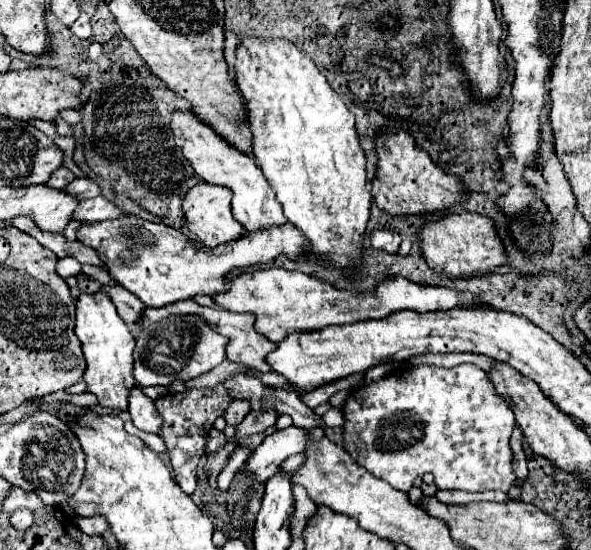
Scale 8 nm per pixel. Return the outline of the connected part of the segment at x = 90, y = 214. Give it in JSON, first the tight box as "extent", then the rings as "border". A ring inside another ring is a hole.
{"extent":[74,196,124,222],"border":[[[104,196],[92,198],[92,200],[80,200],[74,218],[80,222],[102,222],[102,220],[112,220],[124,216],[122,208],[110,204],[110,200],[106,200]]]}

